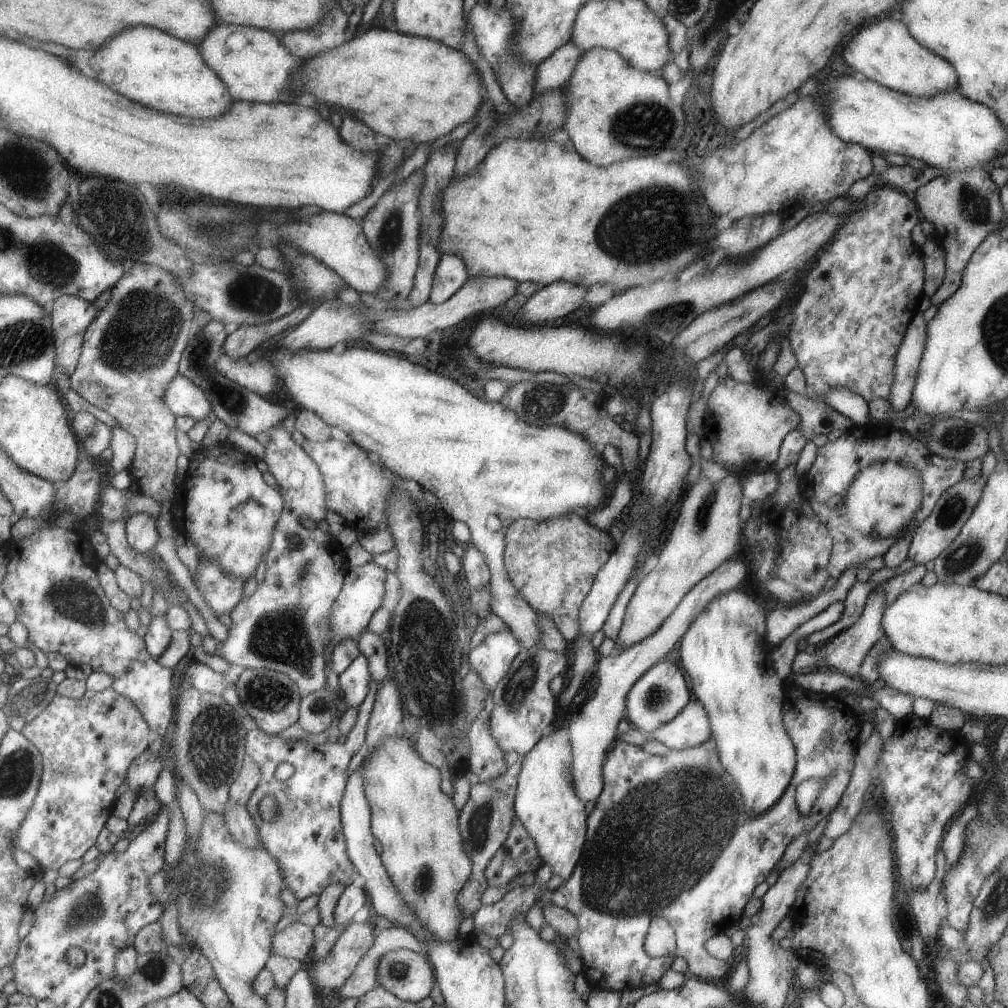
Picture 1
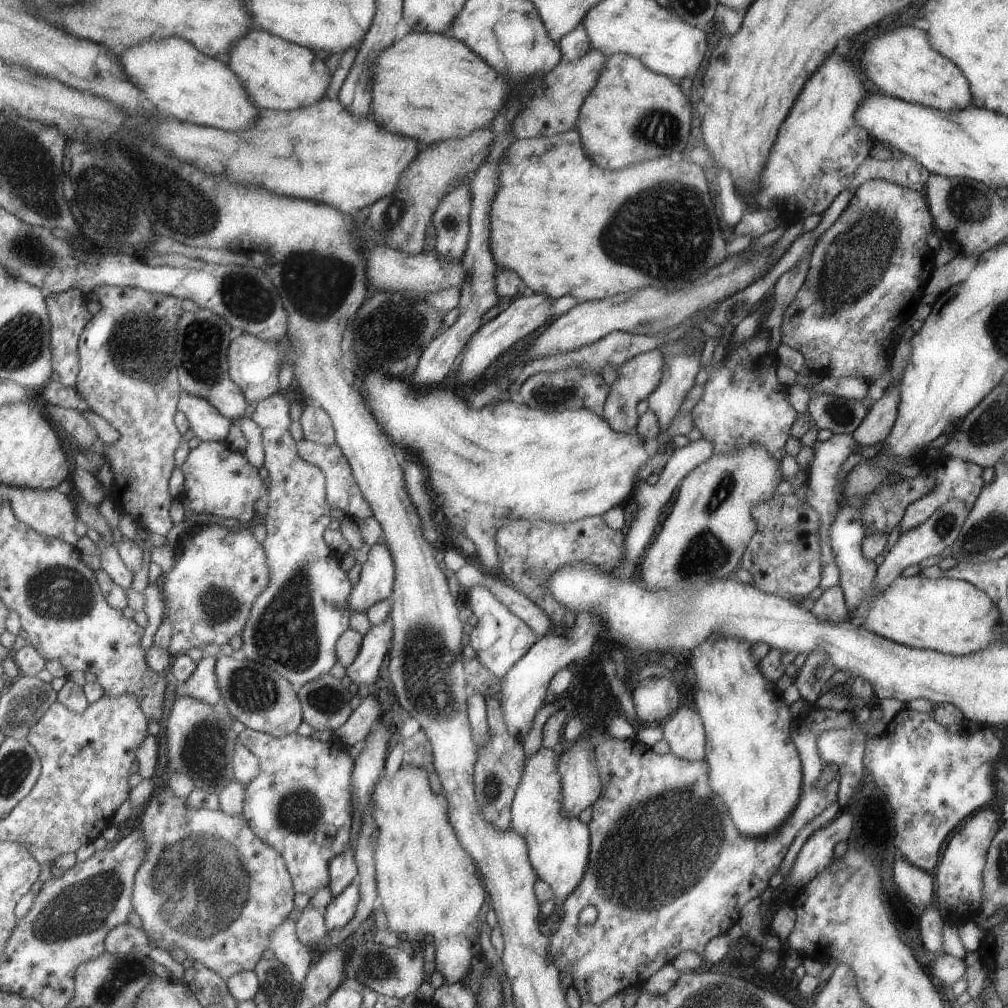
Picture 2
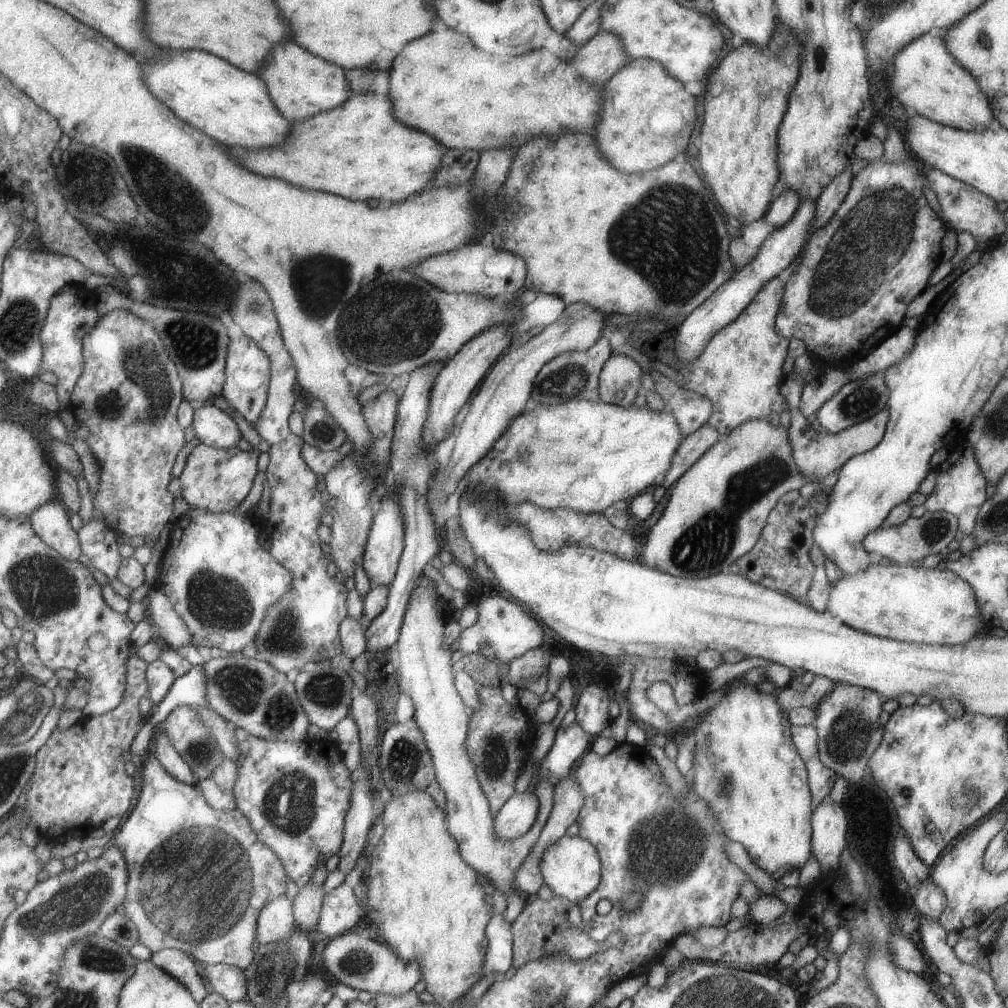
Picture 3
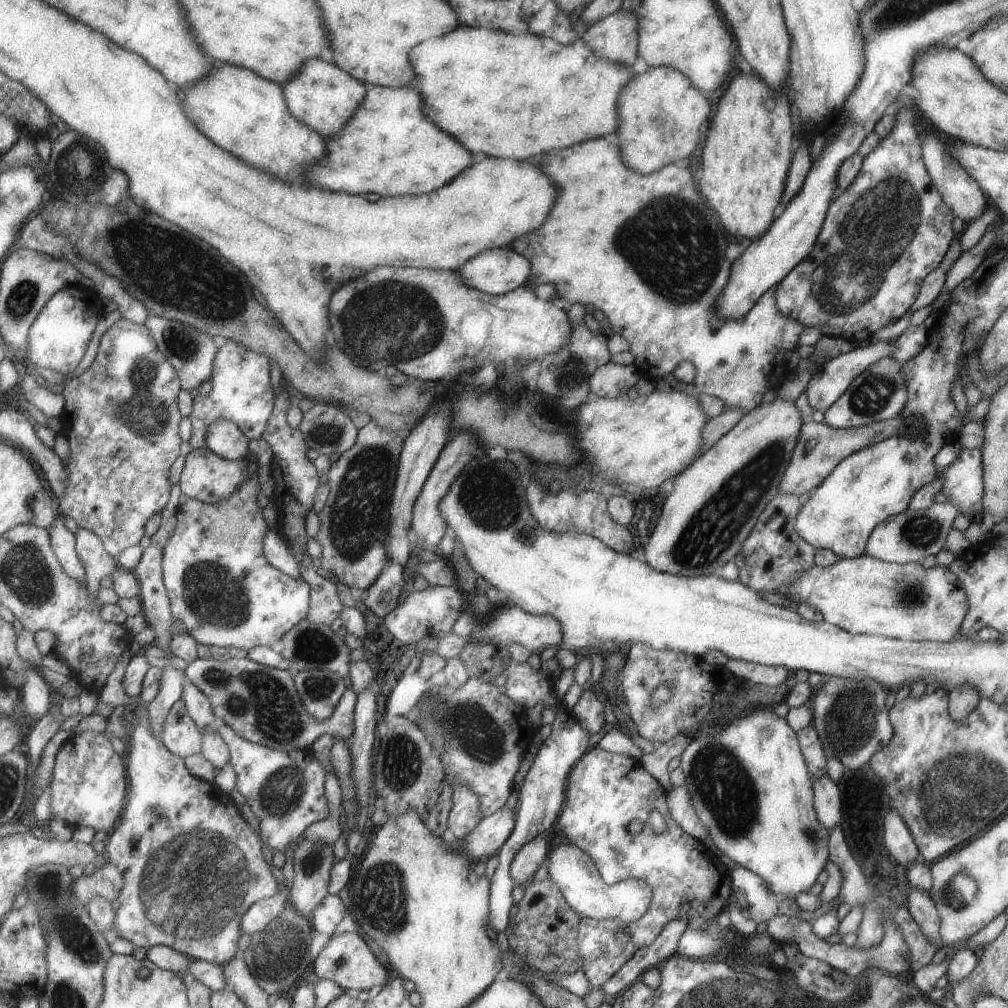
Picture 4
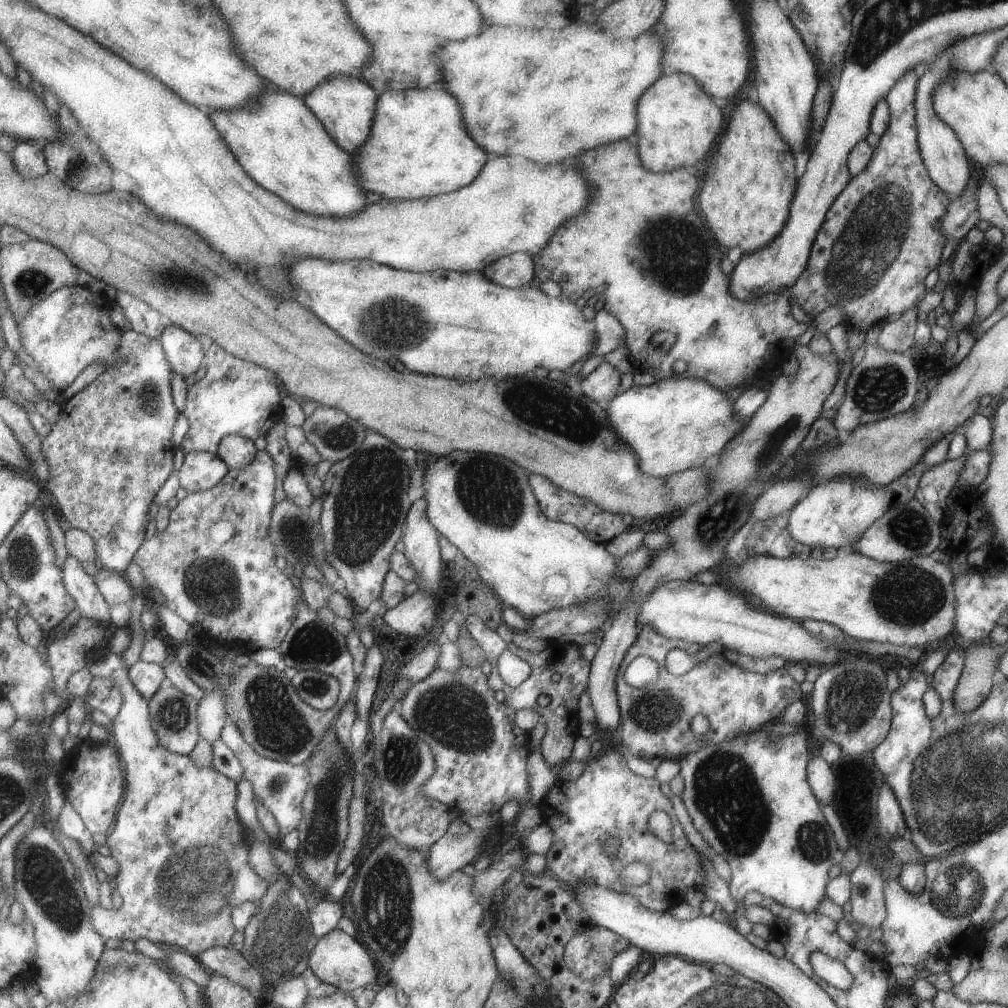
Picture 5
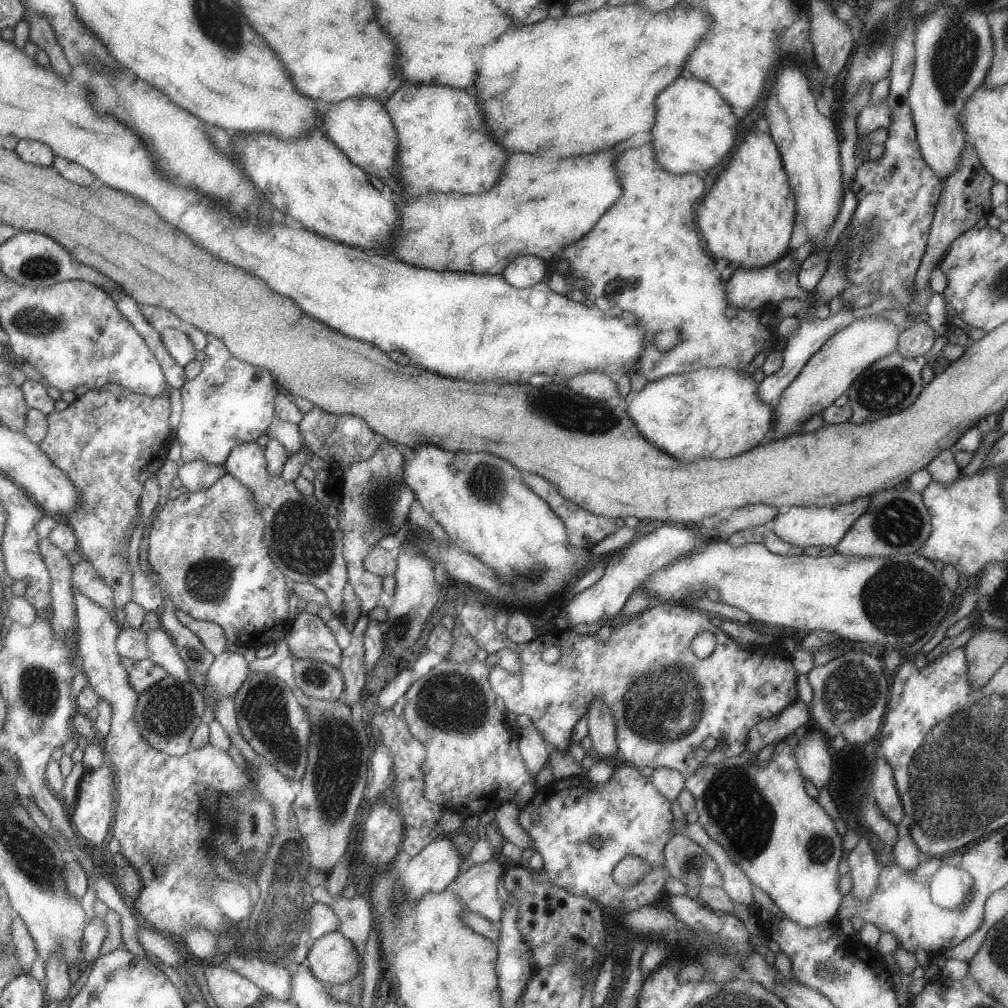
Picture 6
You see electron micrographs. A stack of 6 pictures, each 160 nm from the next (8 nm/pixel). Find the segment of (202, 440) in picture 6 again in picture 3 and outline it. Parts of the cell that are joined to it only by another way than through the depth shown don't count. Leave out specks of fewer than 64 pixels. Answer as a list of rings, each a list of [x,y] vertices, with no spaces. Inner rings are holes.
[[[243,334],[230,342],[226,371],[227,380],[224,386],[224,398],[254,428],[254,424],[260,419],[261,413],[268,403],[268,394],[272,381],[272,360],[255,340]]]

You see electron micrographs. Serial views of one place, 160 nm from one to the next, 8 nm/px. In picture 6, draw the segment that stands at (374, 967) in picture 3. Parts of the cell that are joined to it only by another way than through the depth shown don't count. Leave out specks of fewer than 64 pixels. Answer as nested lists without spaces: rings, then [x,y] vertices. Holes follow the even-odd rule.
[[[339,930],[324,934],[309,948],[307,965],[323,984],[340,985],[362,970],[355,945]]]

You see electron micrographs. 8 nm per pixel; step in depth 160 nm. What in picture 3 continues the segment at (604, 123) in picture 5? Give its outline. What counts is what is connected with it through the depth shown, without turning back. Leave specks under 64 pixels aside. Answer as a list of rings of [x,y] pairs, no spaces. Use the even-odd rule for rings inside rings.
[[[446,27],[436,32],[427,31],[403,46],[391,61],[386,96],[392,101],[394,118],[401,124],[424,132],[450,149],[465,149],[479,154],[493,146],[517,144],[517,140],[525,136],[525,130],[527,134],[537,136],[541,132],[561,134],[565,130],[571,132],[577,131],[579,127],[593,127],[600,118],[602,90],[601,87],[587,88],[583,84],[573,66],[547,50],[533,50],[515,58],[499,58],[481,52],[471,44],[467,35]]]

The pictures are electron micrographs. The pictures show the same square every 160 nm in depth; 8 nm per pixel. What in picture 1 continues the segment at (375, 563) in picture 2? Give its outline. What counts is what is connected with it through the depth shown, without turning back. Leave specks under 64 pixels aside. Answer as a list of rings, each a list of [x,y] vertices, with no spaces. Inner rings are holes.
[[[373,562],[365,563],[356,567],[349,567],[349,572],[341,587],[340,594],[331,610],[331,639],[328,640],[328,648],[332,648],[343,639],[350,638],[357,642],[360,634],[368,626],[369,619],[381,606],[384,593],[385,570],[376,566]]]

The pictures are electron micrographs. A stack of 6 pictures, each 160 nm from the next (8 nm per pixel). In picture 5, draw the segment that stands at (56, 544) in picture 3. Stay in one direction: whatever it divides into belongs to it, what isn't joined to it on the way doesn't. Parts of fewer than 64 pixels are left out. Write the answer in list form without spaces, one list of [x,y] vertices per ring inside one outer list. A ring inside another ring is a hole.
[[[69,553],[62,571],[64,572],[64,583],[84,616],[88,619],[99,619],[104,623],[111,623],[108,600],[98,587],[96,577],[87,574],[81,561]]]

